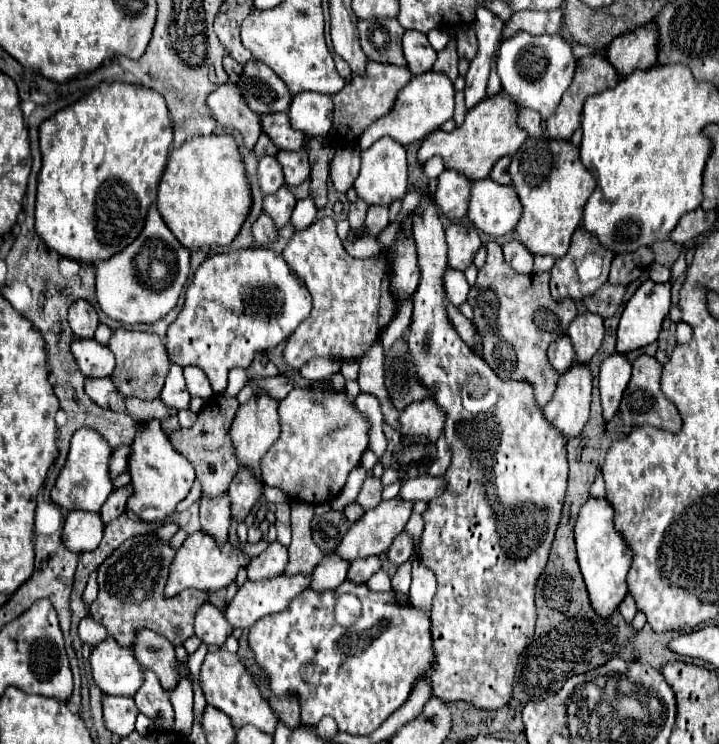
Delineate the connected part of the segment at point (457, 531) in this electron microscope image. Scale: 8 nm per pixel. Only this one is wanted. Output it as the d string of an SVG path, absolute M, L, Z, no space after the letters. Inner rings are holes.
M427 197L423 201L423 205L415 207L413 211L413 235L415 235L415 243L417 243L417 255L419 255L419 269L421 269L421 281L419 287L413 295L413 321L411 327L407 331L407 341L409 341L409 353L411 353L411 361L417 367L417 375L421 379L423 385L427 385L429 389L433 389L433 401L437 401L439 407L445 409L447 413L447 421L445 421L445 437L451 445L453 451L453 459L451 465L445 473L447 477L447 489L431 499L429 509L423 513L425 519L425 527L423 527L423 535L421 535L421 547L419 547L419 557L421 561L435 571L437 575L437 593L433 597L433 609L431 609L431 635L433 635L433 647L435 647L435 665L431 669L431 689L433 695L443 699L443 701L467 701L475 707L481 709L499 709L503 705L507 705L507 701L511 699L511 689L513 689L513 677L515 677L515 669L517 669L517 661L523 653L523 649L527 647L529 639L533 637L535 631L535 583L547 563L549 557L549 549L557 531L557 523L561 517L561 507L563 507L563 499L565 499L565 489L567 489L567 451L565 451L565 439L561 437L561 433L557 433L557 429L553 429L553 425L549 425L549 421L545 421L543 411L537 407L535 397L533 397L533 389L529 383L517 383L517 381L501 381L493 369L479 357L475 355L465 343L463 339L457 335L457 331L453 329L453 325L447 319L445 313L445 305L447 295L445 289L441 285L441 277L443 271L447 269L447 243L445 243L445 233L443 233L443 223L439 219L437 209L433 209L433 201Z

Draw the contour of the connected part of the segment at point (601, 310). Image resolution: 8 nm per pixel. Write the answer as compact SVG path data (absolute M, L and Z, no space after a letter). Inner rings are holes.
M605 283L597 293L585 297L583 303L585 303L585 307L589 311L599 313L601 317L607 319L607 317L615 315L623 295L625 295L625 287L623 285L609 285L609 283Z

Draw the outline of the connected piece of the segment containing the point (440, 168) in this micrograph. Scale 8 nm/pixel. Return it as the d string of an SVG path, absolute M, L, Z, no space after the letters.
M431 157L427 163L425 163L425 175L429 179L437 179L441 173L445 171L445 163L441 157Z

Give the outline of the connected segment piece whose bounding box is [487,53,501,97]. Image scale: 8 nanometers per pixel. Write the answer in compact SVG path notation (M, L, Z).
M497 53L493 55L493 65L491 65L491 73L489 73L489 81L487 81L487 95L497 95L501 91L501 79L497 77L497 69L495 69L495 61L497 61Z

